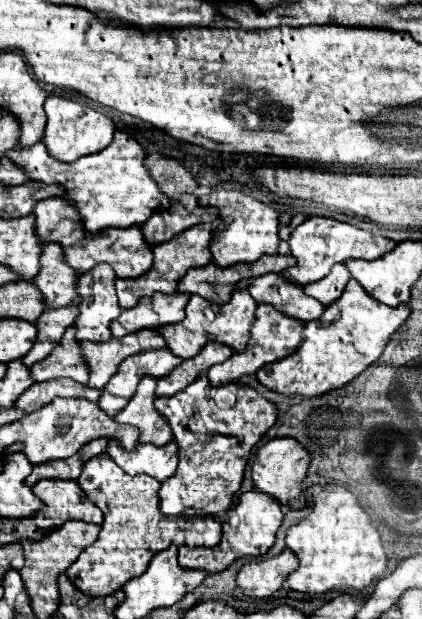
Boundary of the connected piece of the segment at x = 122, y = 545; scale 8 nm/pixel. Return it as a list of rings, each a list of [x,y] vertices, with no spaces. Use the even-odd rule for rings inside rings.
[[[103,452],[87,460],[81,476],[81,490],[103,508],[105,520],[101,524],[101,532],[97,540],[81,552],[77,562],[69,568],[71,582],[89,596],[109,596],[125,586],[131,578],[141,576],[149,564],[149,560],[161,552],[161,548],[169,548],[169,544],[177,546],[217,546],[221,540],[221,522],[215,516],[195,516],[195,518],[169,518],[159,510],[159,482],[153,476],[125,474],[113,460]]]

